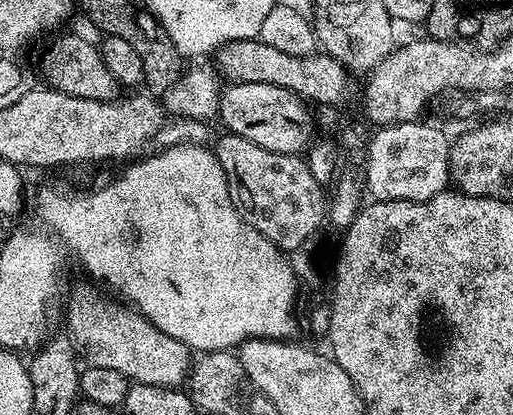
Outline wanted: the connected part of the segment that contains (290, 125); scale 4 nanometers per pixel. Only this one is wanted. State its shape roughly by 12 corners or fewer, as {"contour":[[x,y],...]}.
{"contour":[[275,83],[226,84],[228,132],[267,151],[300,154],[310,106]]}

